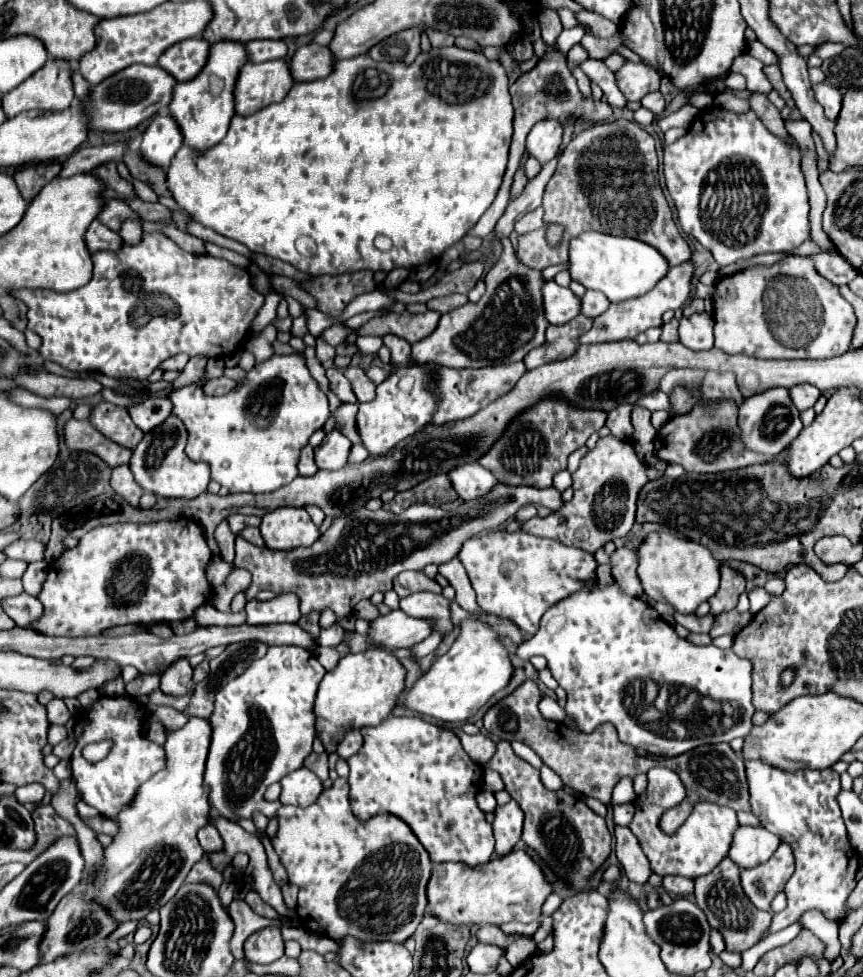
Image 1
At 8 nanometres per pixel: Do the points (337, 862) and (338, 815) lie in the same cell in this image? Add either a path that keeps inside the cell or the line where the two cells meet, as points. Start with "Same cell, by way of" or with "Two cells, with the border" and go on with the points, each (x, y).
Same cell, by way of (345, 863), (342, 839)

